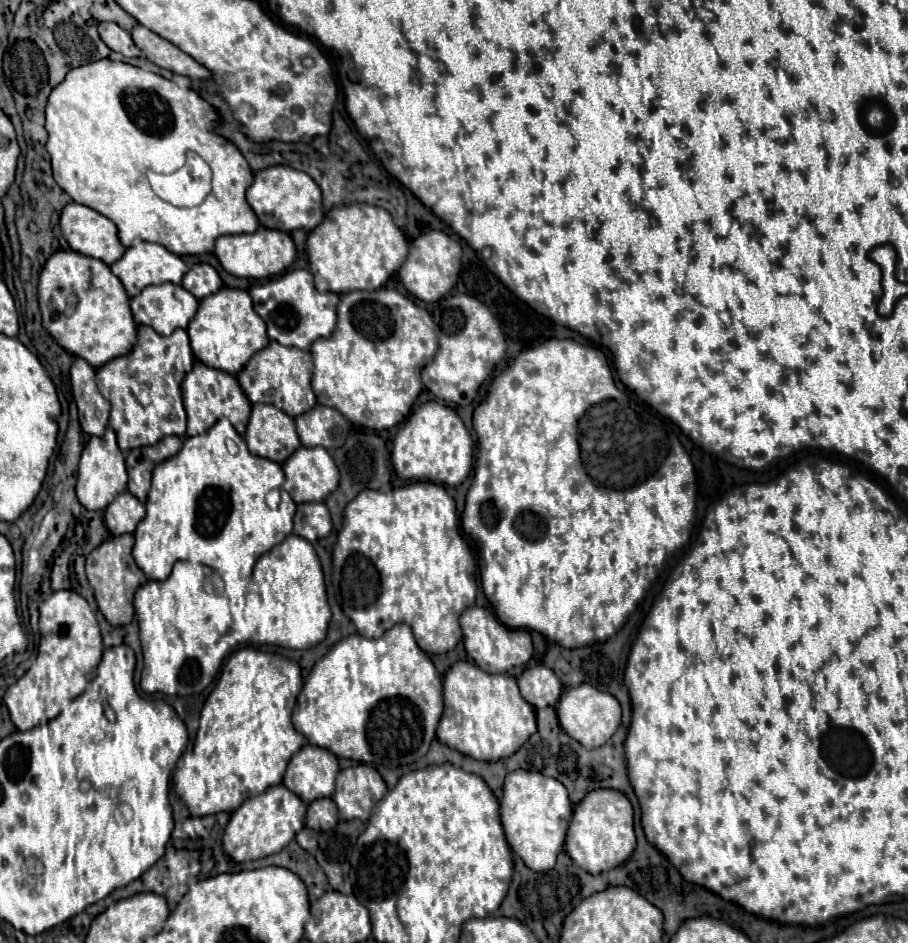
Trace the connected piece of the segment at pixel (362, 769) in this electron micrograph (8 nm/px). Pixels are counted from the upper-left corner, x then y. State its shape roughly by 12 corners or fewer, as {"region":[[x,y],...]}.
{"region":[[370,765],[340,771],[332,801],[342,821],[368,821],[388,791]]}

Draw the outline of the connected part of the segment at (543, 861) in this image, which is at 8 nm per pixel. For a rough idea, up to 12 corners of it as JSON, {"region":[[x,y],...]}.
{"region":[[538,771],[510,773],[500,817],[510,849],[544,873],[572,803]]}

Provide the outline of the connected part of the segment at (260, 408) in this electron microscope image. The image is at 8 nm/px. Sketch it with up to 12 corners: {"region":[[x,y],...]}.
{"region":[[252,407],[244,439],[282,465],[300,447],[294,419]]}

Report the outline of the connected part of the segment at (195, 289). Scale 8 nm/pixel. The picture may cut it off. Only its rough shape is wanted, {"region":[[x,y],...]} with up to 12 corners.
{"region":[[198,263],[184,275],[182,287],[204,299],[222,287],[214,267]]}

